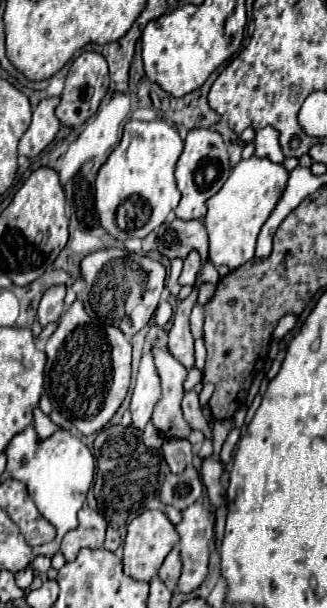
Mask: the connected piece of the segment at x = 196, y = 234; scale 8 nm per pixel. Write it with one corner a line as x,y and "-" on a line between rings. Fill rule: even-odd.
166,220
162,228
158,228
156,238
158,252
166,258
186,258
192,250
200,254
200,250
206,250
208,254
208,236
202,220

